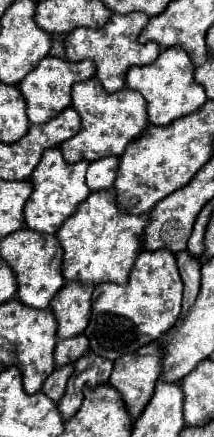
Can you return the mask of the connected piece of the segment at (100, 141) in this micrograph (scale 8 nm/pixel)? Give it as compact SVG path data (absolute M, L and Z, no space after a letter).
M89 78L85 82L73 84L71 106L81 116L81 130L71 140L65 140L59 146L65 162L69 162L69 164L75 164L79 160L95 162L105 156L121 156L125 146L135 136L139 136L147 126L147 116L145 116L147 102L145 102L145 98L141 98L141 94L127 90L127 88L109 94L103 90L103 86L97 78Z

